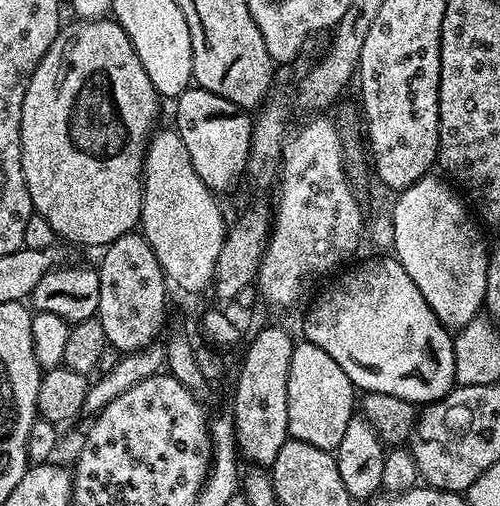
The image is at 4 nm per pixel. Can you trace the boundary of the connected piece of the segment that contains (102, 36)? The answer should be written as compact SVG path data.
M113 18L78 19L67 25L59 26L58 36L52 41L48 53L40 61L36 73L26 86L24 93L24 109L20 117L20 141L22 142L22 161L24 181L27 183L28 193L31 194L33 210L48 225L52 225L55 236L59 240L67 239L70 243L79 243L82 247L105 248L107 243L116 241L116 237L126 235L139 226L141 217L143 163L145 161L146 147L155 130L154 122L158 119L158 103L160 96L158 90L148 81L148 73L144 73L144 65L140 65L140 57L136 57L136 49L124 33L124 29Z

